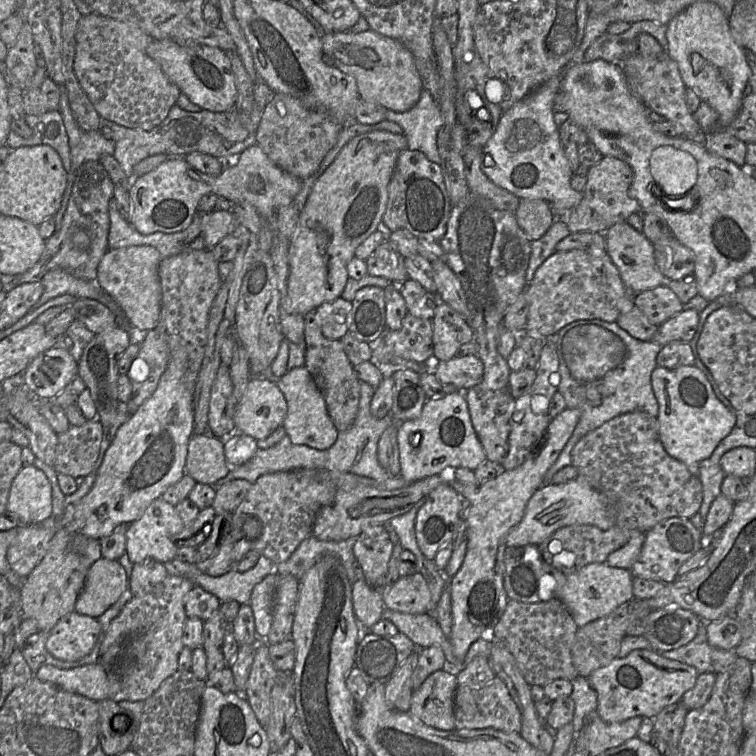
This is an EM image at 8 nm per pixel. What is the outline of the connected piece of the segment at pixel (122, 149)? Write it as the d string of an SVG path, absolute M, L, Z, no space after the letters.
M252 103L252 113L245 127L234 108L226 112L189 112L174 105L161 124L151 130L131 129L101 118L101 128L109 127L113 133L115 150L113 157L118 161L126 176L133 179L133 167L141 160L158 155L185 156L193 151L210 154L216 158L239 156L247 147L256 144L255 132L263 112Z

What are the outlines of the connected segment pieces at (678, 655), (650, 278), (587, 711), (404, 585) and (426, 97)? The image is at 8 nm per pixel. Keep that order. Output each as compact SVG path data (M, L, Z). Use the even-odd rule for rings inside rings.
M702 621L696 637L687 645L671 651L660 652L664 658L694 667L699 674L723 673L738 658L735 649L724 650L708 643L706 622Z
M625 221L614 224L603 235L606 251L616 265L624 285L632 294L666 283L666 278L656 266L653 244L643 232L635 230Z
M577 676L572 680L572 685L571 698L575 703L572 725L574 731L579 732L583 728L586 717L592 717L592 720L594 717L598 717L596 715L597 693L584 677Z
M420 573L400 577L381 590L385 610L403 614L425 614L429 611L431 593Z
M423 89L418 103L405 112L386 111L386 119L398 124L407 138L407 148L418 150L440 165L437 134L443 124L438 103Z

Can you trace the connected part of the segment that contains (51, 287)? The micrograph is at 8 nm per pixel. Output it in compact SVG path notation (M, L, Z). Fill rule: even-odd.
M56 268L44 275L42 284L44 287L43 294L31 308L30 312L39 308L48 300L64 294L70 294L75 298L94 299L106 305L115 314L119 312L120 307L112 297L103 290L97 279L80 279L74 277L66 270Z

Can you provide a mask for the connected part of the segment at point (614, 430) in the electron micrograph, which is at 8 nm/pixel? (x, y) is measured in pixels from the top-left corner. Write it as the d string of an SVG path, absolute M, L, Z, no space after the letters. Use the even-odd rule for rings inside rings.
M635 411L635 412L630 412L630 413L625 413L625 414L622 414L622 415L619 415L619 416L616 416L614 418L612 418L611 420L607 421L606 423L604 423L603 425L601 425L600 427L596 428L594 431L592 432L589 432L588 434L586 434L584 437L582 437L579 442L574 446L574 448L572 449L572 452L571 452L571 465L577 470L578 472L578 475L581 475L583 476L586 481L589 483L589 485L600 491L600 492L603 492L605 493L608 497L613 497L614 500L616 500L616 521L615 521L615 524L608 530L602 530L596 526L593 526L593 525L585 525L585 524L576 524L576 525L570 525L570 526L565 526L563 528L560 528L558 530L556 530L550 537L548 537L547 539L545 539L544 541L547 541L549 538L550 538L550 544L548 546L548 552L551 552L552 554L560 554L562 555L562 552L572 552L575 554L576 556L576 559L575 559L575 563L573 566L569 566L569 567L564 567L561 565L560 563L560 556L558 556L557 558L553 557L553 560L552 560L552 566L554 566L556 569L560 570L564 575L568 576L578 570L580 570L582 567L588 565L588 564L592 564L592 563L606 563L606 560L608 558L608 556L618 550L619 548L623 547L630 539L630 537L632 536L632 532L637 530L637 531L641 531L643 533L647 533L649 530L651 530L656 524L658 524L659 522L663 521L663 520L666 520L668 518L673 518L673 517L679 517L679 518L687 518L687 519L690 519L693 515L695 515L696 513L699 512L699 509L701 507L701 504L702 504L702 500L703 500L703 492L702 492L702 483L699 479L699 477L696 477L694 475L692 475L689 470L687 469L687 467L680 461L672 458L670 455L667 454L667 452L664 450L661 442L660 442L660 439L659 439L659 434L658 434L658 425L657 425L657 419L656 417L652 417L650 416L649 414L645 413L645 412L640 412L640 411Z

